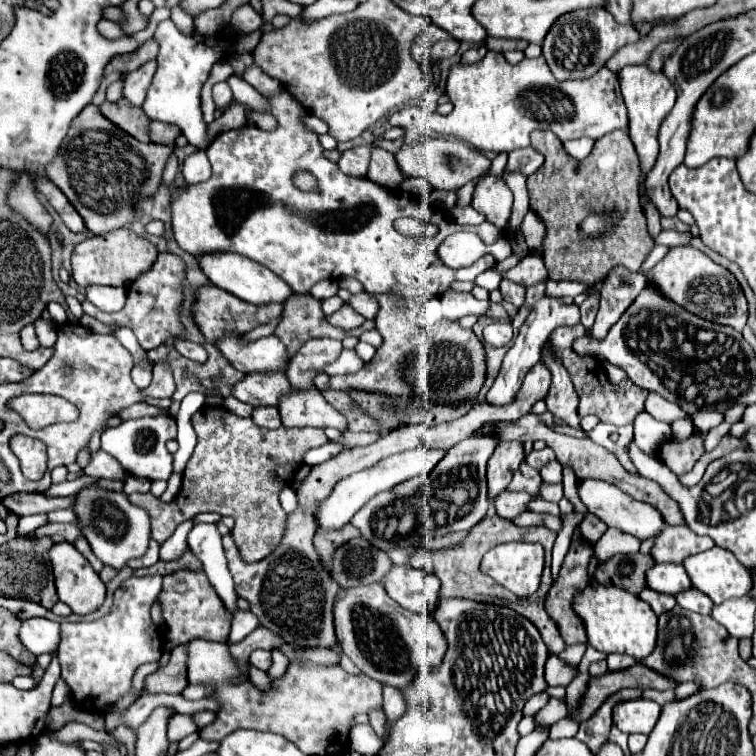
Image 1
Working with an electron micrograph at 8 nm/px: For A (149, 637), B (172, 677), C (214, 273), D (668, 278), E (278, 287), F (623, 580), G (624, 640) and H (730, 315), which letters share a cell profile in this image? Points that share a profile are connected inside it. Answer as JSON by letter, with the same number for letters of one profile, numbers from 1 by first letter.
{"A":1,"B":2,"C":3,"D":4,"E":3,"F":5,"G":6,"H":4}

